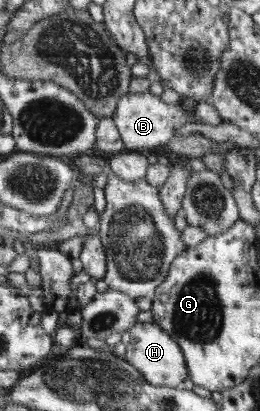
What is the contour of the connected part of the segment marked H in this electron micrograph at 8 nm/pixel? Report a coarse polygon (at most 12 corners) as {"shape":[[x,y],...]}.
{"shape":[[160,324],[130,330],[124,359],[150,384],[179,388],[189,368]]}

